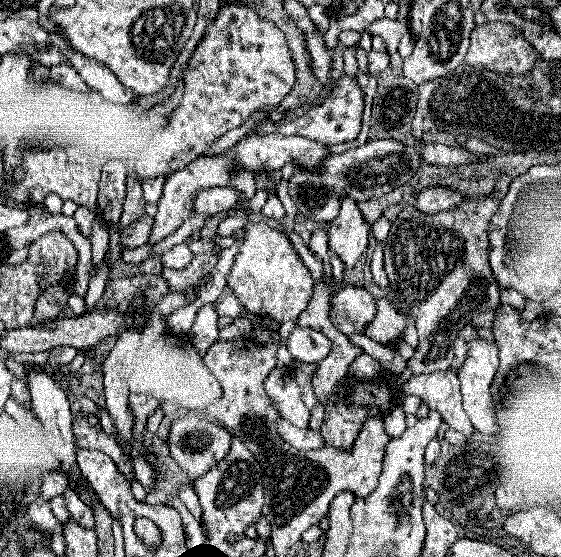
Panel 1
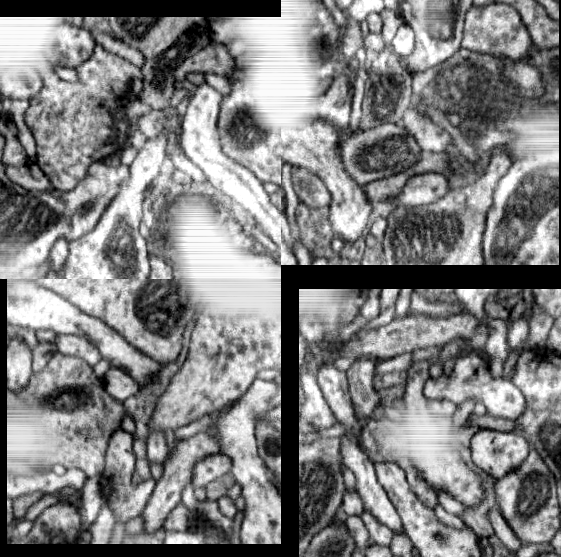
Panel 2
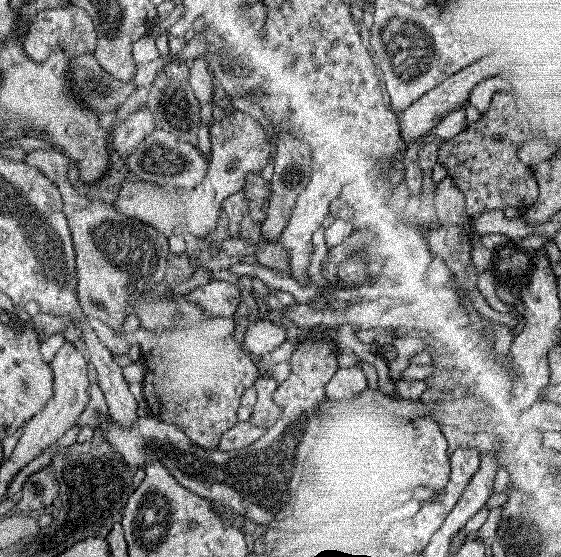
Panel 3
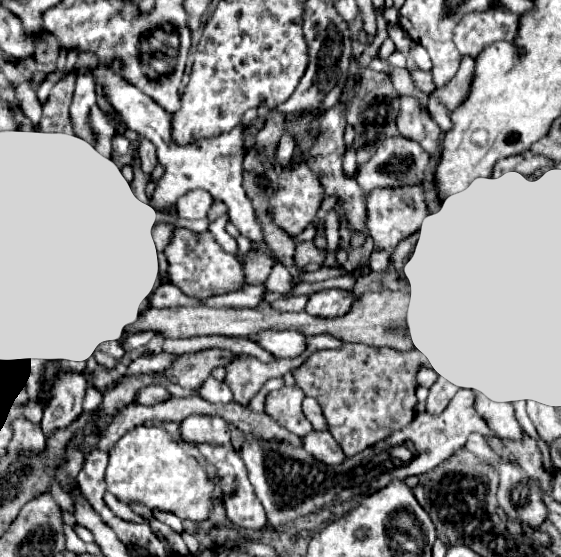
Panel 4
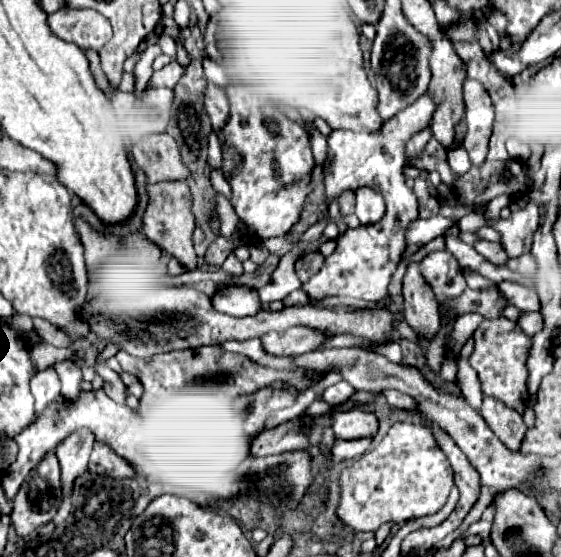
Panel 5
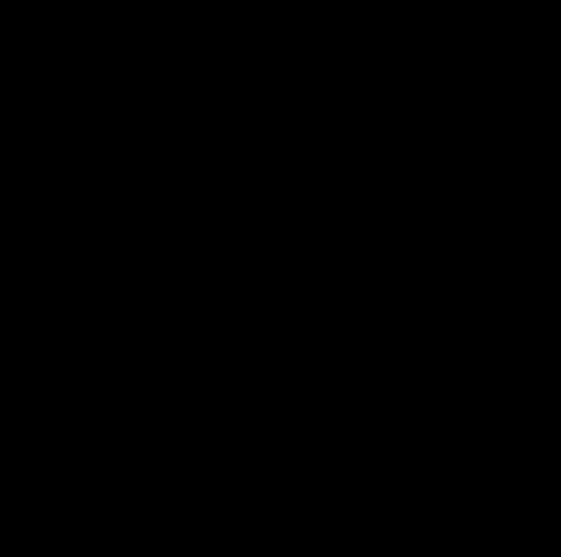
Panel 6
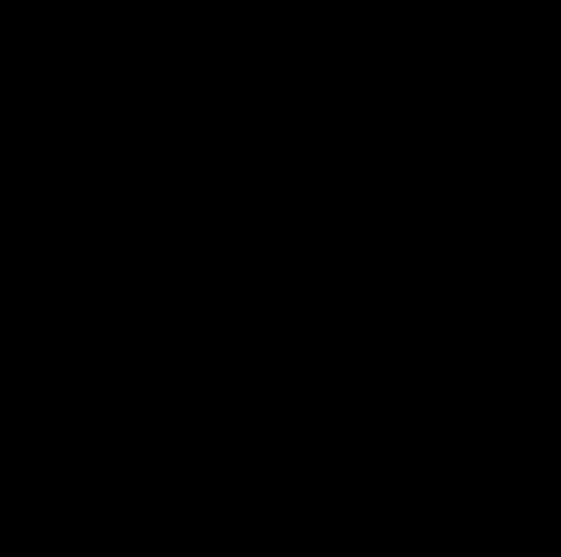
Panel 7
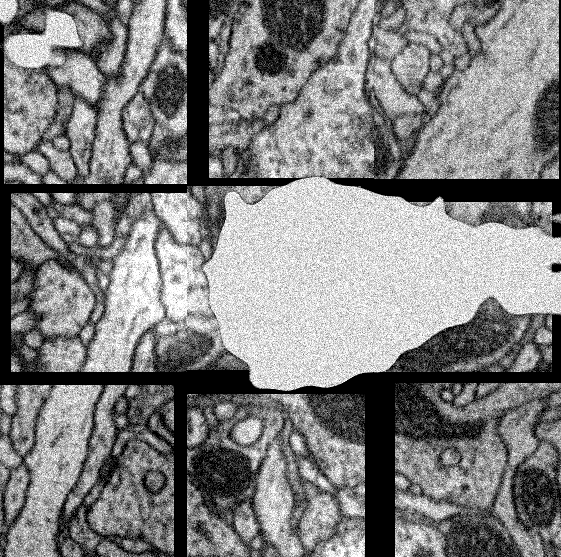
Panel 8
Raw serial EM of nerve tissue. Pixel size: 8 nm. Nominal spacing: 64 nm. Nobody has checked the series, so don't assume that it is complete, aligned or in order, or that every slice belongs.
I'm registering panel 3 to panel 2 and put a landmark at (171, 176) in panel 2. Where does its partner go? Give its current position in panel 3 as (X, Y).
(104, 432)

